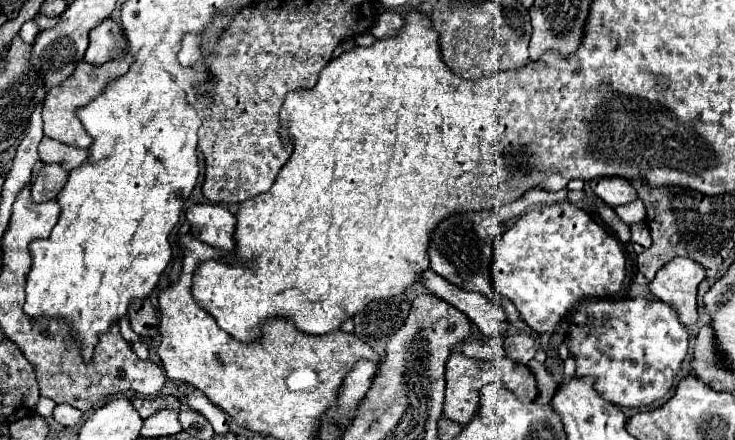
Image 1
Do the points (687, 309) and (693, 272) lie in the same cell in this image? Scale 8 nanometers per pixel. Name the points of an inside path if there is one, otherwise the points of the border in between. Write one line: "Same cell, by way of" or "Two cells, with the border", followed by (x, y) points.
Same cell, by way of (691, 289)

